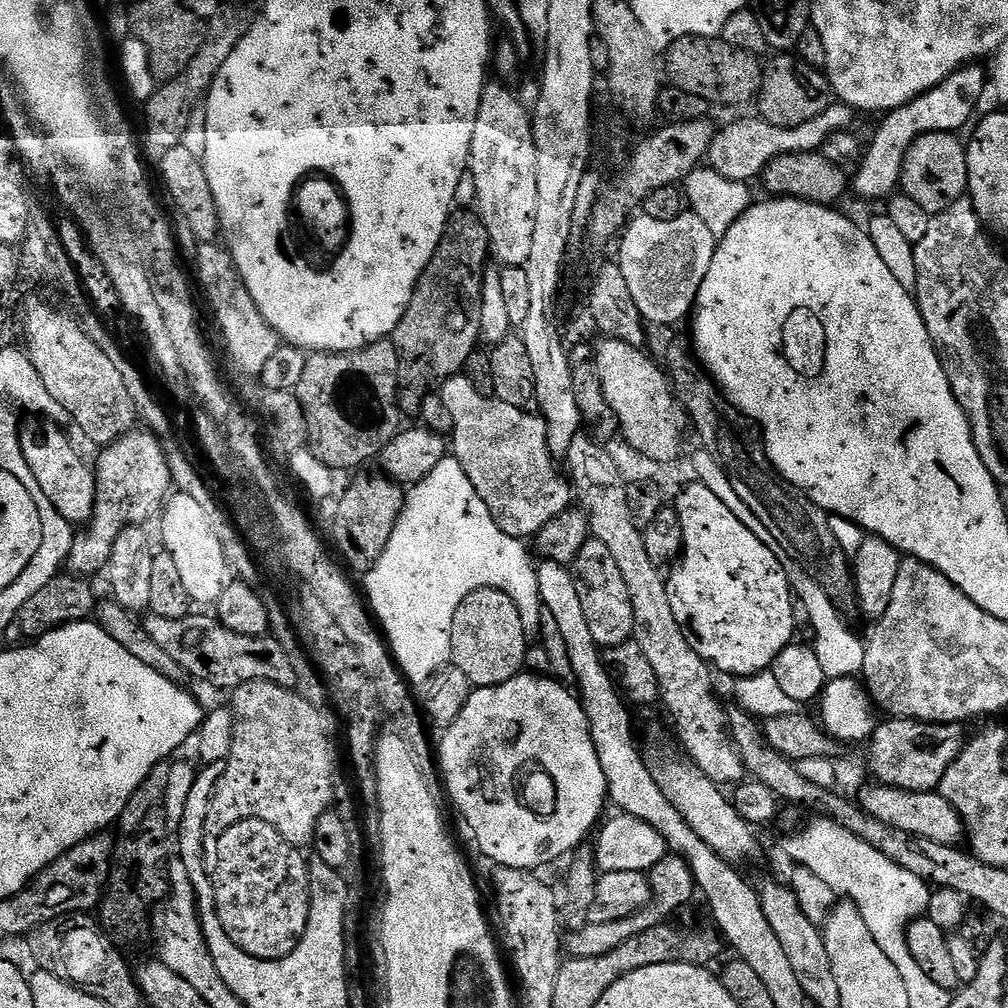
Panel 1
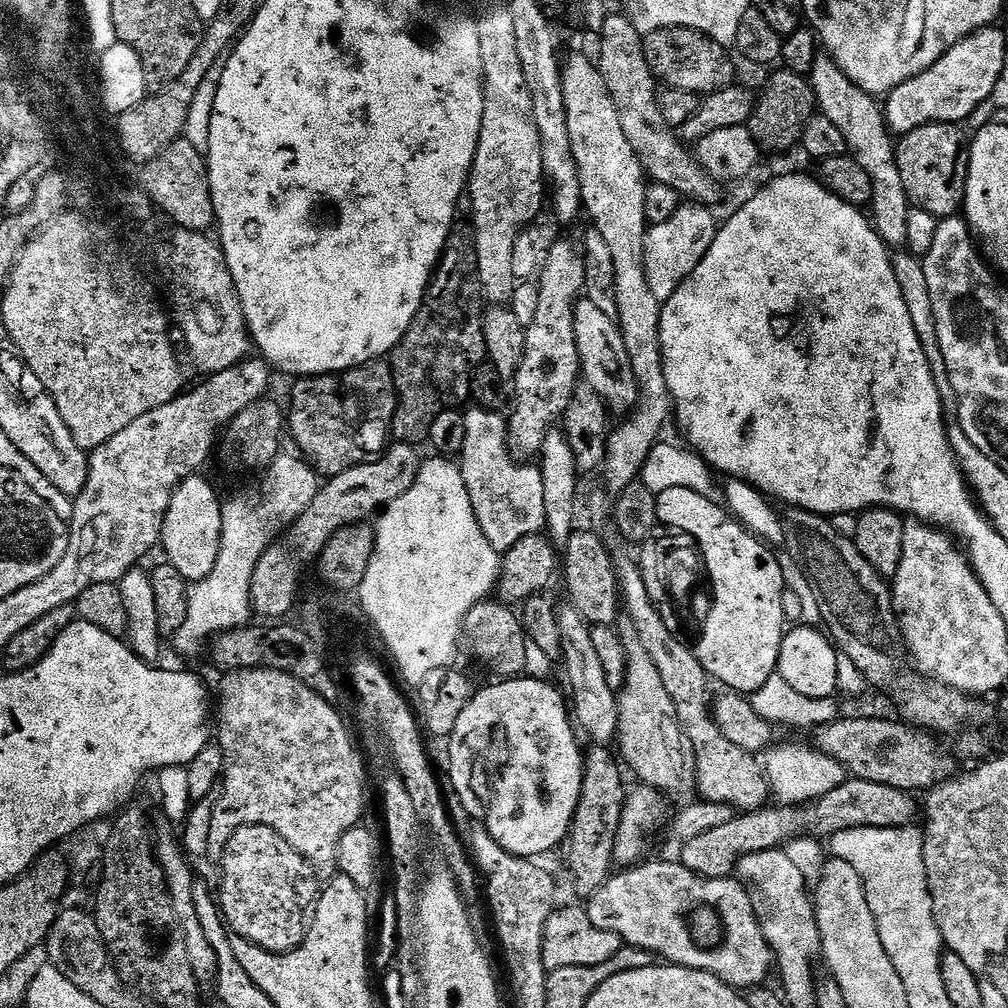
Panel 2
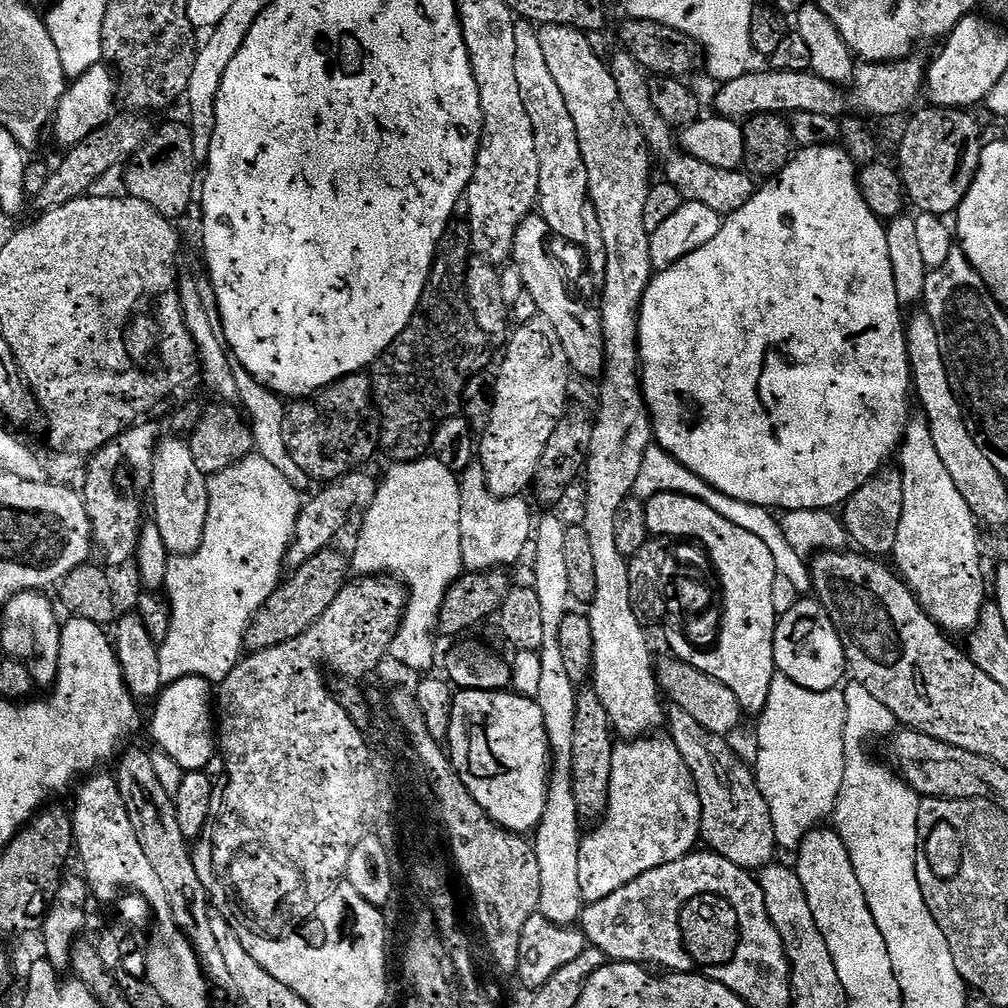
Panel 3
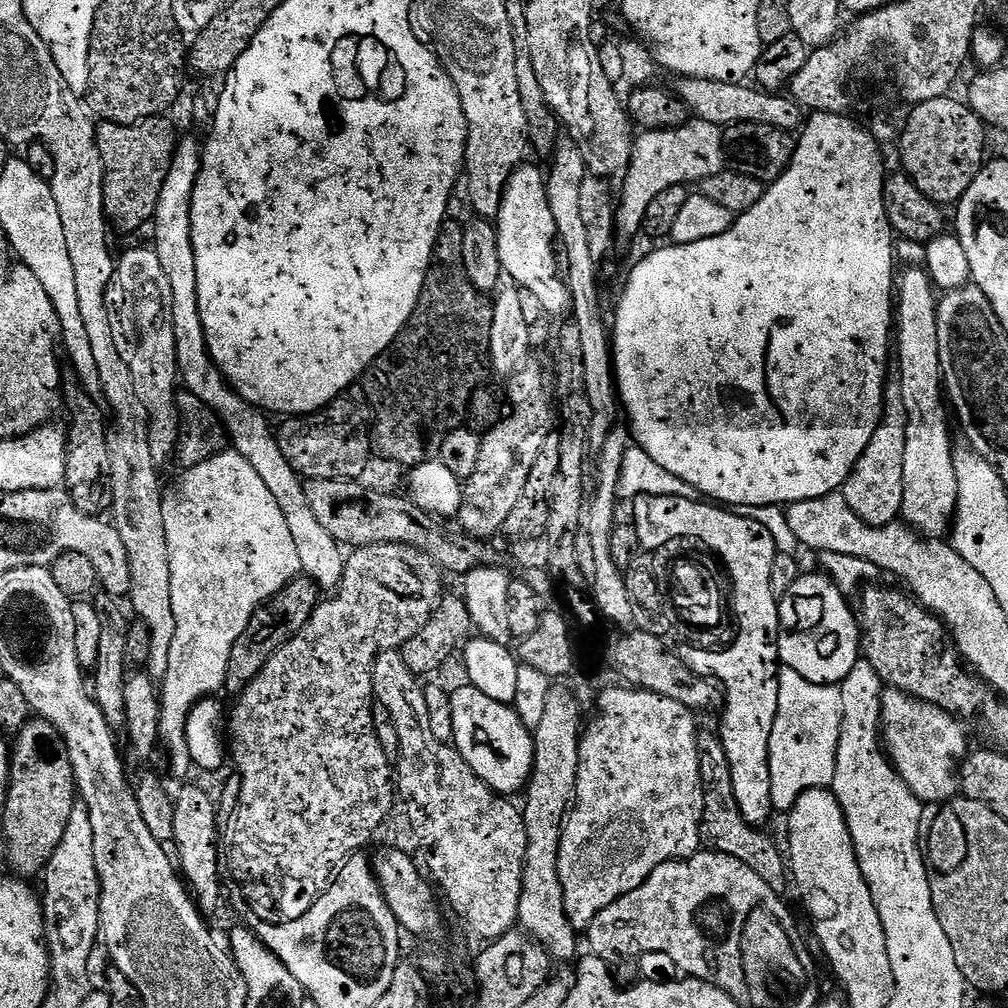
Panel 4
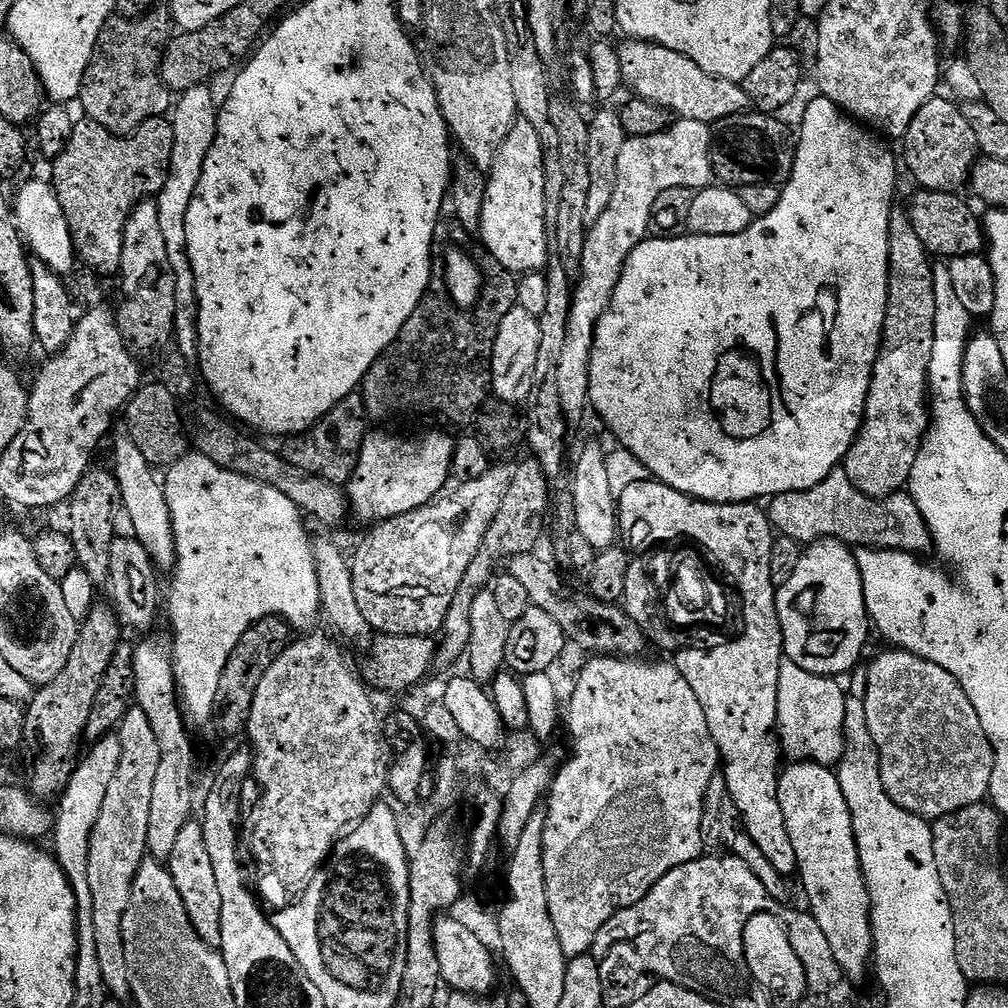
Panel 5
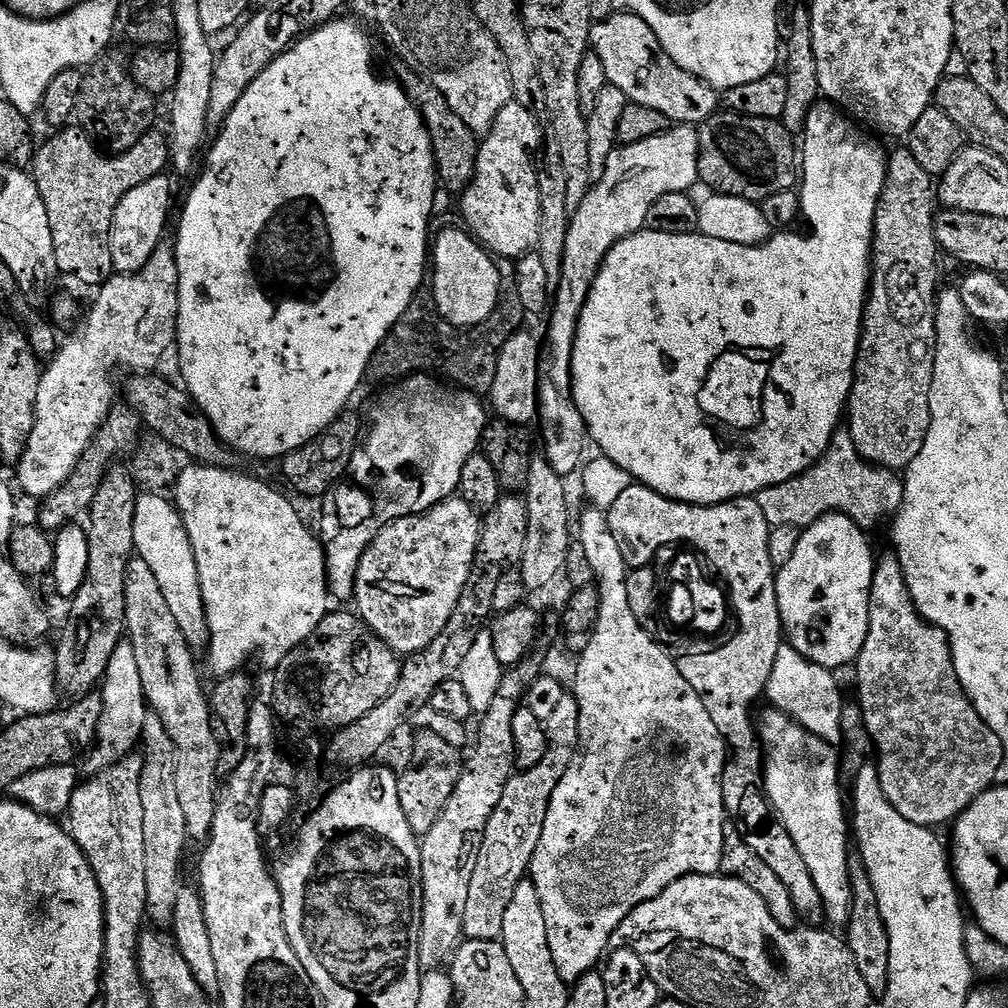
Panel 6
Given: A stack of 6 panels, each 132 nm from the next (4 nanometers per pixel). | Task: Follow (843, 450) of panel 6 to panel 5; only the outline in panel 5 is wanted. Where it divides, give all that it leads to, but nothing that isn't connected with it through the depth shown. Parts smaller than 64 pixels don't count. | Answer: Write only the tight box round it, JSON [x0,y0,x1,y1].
[766,470,933,554]

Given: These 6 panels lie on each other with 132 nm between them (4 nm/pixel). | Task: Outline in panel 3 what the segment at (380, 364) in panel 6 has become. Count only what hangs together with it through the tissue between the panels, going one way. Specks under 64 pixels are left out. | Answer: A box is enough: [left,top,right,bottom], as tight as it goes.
[370,218,490,462]

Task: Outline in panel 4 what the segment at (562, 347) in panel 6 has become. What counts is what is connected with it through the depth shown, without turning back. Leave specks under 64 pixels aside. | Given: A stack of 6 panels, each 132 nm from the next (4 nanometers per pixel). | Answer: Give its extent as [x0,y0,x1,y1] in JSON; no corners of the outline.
[616,119,725,235]

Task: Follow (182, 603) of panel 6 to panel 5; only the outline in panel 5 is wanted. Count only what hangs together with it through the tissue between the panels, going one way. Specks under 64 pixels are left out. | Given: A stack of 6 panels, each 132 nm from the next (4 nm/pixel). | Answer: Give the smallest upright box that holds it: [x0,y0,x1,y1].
[112,434,176,569]

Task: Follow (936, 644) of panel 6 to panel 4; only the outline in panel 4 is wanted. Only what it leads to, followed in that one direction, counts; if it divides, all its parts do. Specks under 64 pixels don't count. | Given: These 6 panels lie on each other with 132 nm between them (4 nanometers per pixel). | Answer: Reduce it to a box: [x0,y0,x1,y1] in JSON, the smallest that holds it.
[882,687,970,804]

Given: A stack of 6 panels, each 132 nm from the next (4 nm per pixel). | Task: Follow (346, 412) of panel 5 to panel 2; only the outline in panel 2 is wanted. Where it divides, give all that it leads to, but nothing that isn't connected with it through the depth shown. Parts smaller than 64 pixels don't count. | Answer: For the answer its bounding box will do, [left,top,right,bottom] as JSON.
[286,367,390,478]

